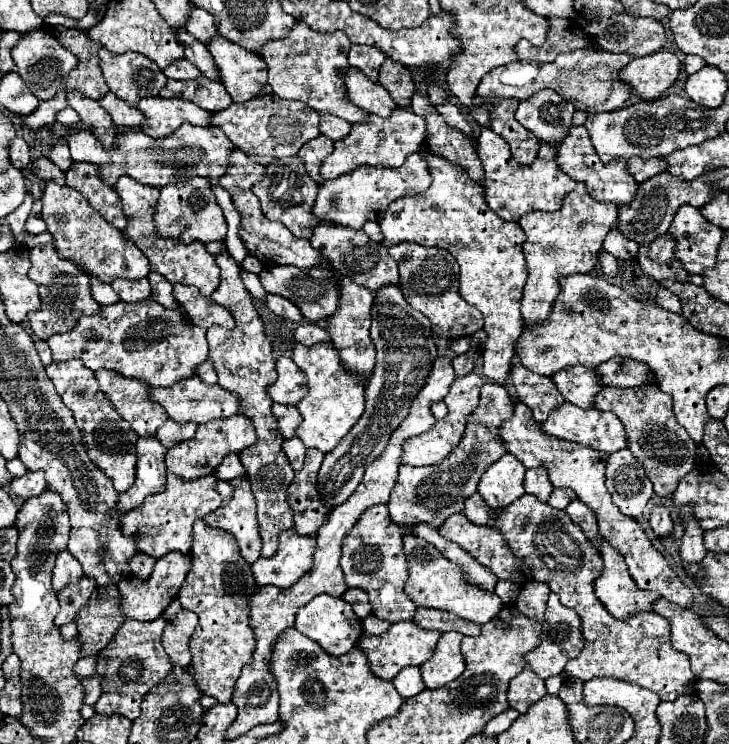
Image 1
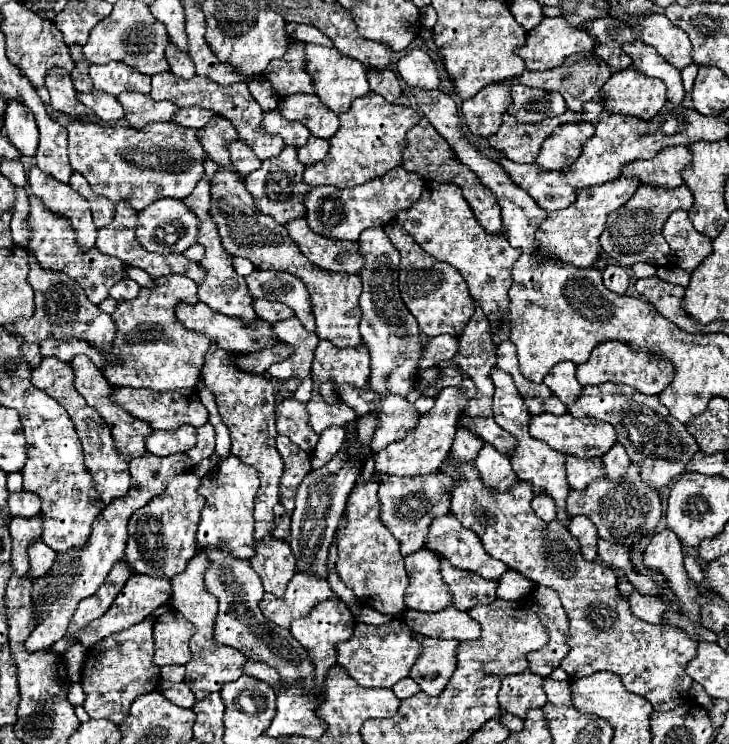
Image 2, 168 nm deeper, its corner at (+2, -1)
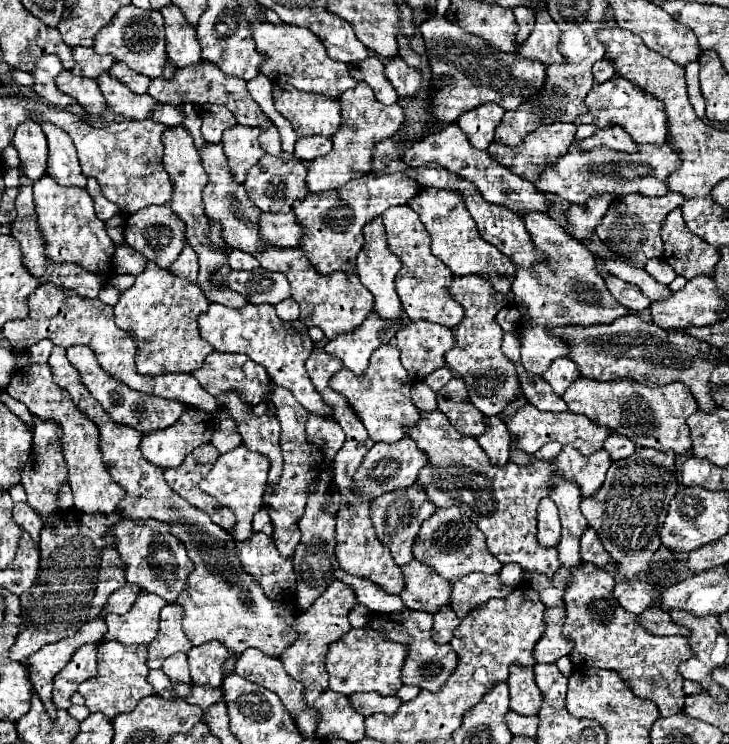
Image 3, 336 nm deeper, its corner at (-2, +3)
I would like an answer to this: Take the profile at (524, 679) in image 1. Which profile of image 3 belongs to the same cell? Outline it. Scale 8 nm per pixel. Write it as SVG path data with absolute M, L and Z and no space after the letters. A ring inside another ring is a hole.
M511 664L507 684L511 696L509 708L521 716L535 716L539 712L543 696L539 694L539 688L535 684L533 668Z

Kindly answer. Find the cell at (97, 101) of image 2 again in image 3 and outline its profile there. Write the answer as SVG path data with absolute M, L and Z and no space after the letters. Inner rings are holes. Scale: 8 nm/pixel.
M65 70L59 74L59 78L55 78L55 84L63 94L75 98L77 104L87 110L87 114L101 114L107 108L107 104L103 102L103 94L99 94L99 86L95 80L79 78Z

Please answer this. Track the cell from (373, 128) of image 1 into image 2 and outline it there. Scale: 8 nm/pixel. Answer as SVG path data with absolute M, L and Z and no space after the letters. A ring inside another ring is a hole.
M369 92L367 98L357 98L351 104L351 110L341 114L339 120L341 126L329 140L329 154L317 162L317 166L305 168L303 180L309 186L333 184L337 188L351 188L401 166L403 152L407 148L407 132L415 126L415 122L419 124L419 114L413 108L389 104L379 94Z

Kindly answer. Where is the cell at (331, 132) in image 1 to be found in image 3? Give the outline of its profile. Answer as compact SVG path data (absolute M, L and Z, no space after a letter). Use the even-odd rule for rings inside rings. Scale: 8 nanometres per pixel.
M275 84L273 102L275 110L291 122L297 136L333 136L341 126L339 100L335 98Z

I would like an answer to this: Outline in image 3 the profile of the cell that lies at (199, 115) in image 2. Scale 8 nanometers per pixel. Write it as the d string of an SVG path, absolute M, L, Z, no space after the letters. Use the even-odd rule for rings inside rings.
M157 104L155 110L151 112L151 120L155 122L163 122L165 126L177 126L181 124L185 118L185 114L181 110L177 110L177 106L163 106L163 104Z

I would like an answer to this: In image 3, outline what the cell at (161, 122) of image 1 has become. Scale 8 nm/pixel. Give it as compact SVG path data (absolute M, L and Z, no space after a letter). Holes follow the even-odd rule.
M101 72L97 78L97 84L105 96L105 102L111 110L125 116L127 120L145 120L151 118L151 110L157 106L157 102L149 96L133 96L123 82L111 76L111 72Z

